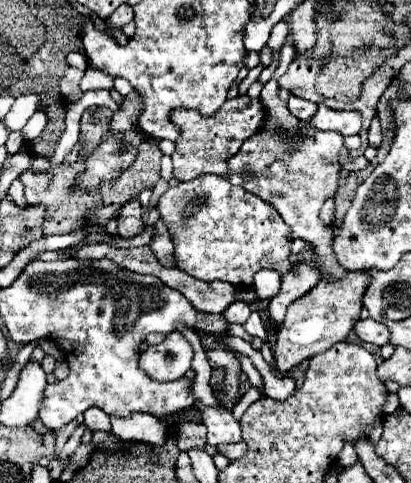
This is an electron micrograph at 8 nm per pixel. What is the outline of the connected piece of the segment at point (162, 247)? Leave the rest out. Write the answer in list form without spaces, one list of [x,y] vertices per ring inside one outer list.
[[[163,221],[155,223],[155,235],[153,235],[153,241],[149,243],[151,251],[155,253],[155,257],[159,259],[161,265],[165,267],[173,267],[175,261],[173,261],[173,241],[167,233],[167,225],[163,225]]]

